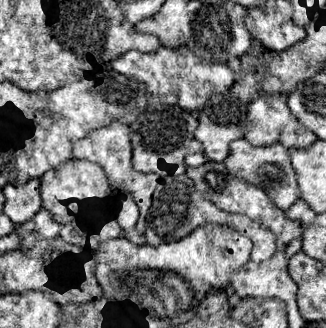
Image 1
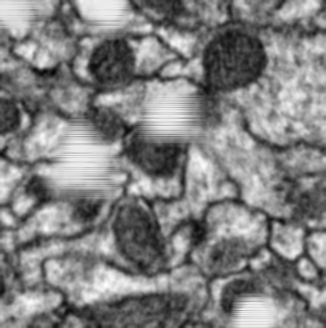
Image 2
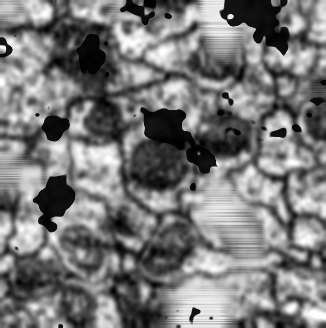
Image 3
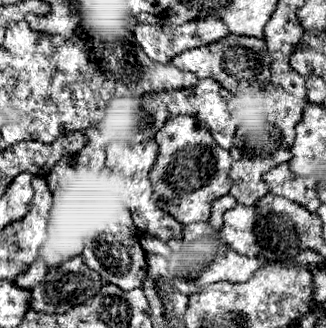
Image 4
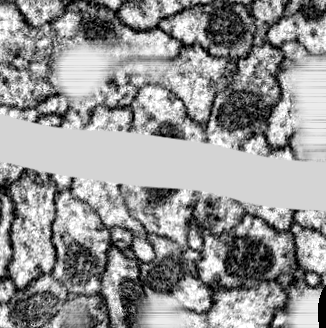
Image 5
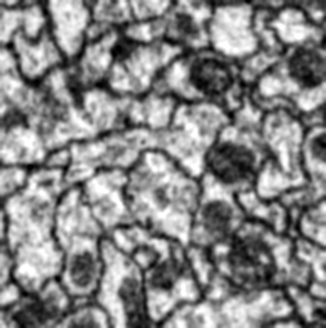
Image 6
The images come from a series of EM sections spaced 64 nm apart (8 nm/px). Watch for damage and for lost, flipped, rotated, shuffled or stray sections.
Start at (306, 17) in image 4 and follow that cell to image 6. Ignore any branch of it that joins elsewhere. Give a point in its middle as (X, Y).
(293, 26)

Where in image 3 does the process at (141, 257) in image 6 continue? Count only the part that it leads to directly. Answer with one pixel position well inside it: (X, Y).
(97, 170)

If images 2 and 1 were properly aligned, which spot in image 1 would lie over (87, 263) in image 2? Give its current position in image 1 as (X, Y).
(211, 234)

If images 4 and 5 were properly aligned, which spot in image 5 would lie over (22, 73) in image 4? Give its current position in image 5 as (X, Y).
(6, 44)

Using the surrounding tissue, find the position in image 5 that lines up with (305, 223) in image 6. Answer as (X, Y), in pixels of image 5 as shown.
(307, 215)

